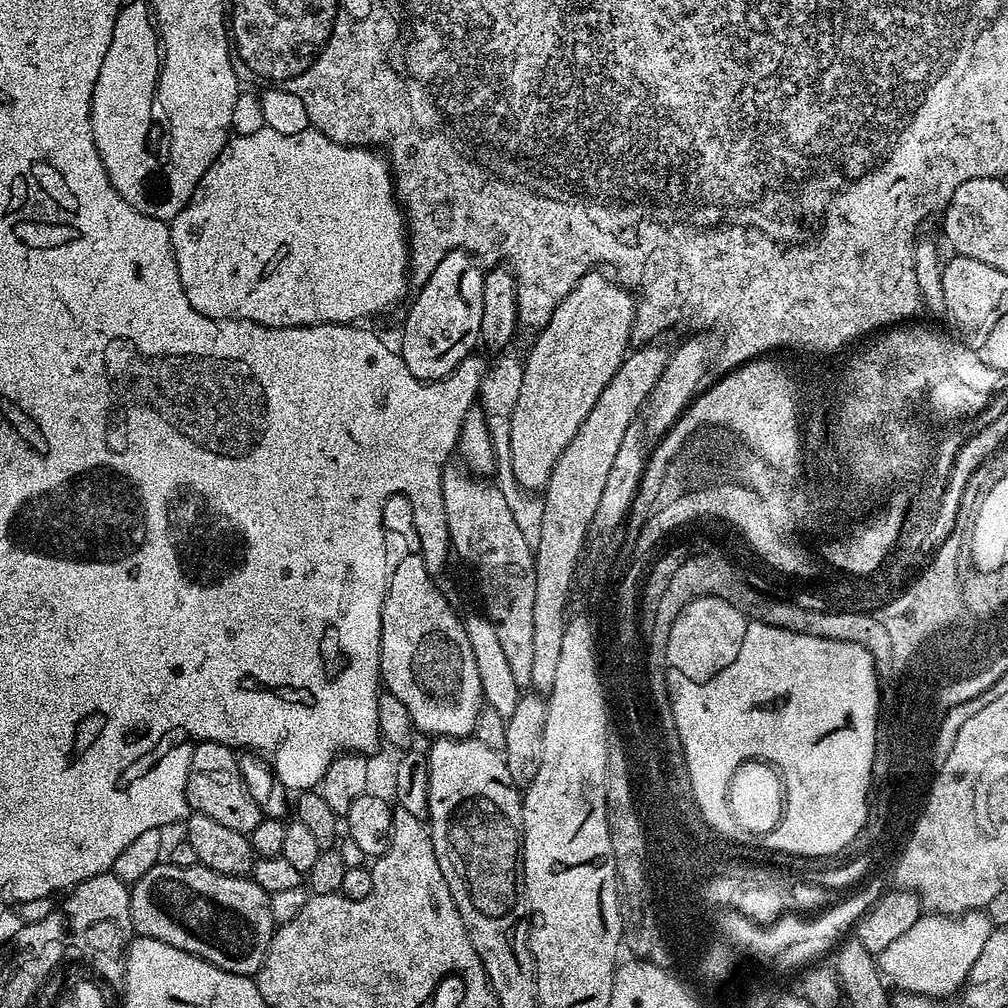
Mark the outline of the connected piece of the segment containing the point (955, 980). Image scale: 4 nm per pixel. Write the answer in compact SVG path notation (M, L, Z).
M980 910L966 912L963 916L922 917L898 938L898 942L890 942L886 950L878 953L878 967L902 992L933 998L959 993L993 927L991 919Z

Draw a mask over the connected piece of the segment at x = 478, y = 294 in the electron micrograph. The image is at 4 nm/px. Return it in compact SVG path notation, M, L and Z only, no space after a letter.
M466 251L448 252L434 274L419 285L416 301L408 308L404 333L398 351L410 374L422 381L442 380L458 367L467 356L473 355L480 344L482 326L482 290L485 269L481 261Z

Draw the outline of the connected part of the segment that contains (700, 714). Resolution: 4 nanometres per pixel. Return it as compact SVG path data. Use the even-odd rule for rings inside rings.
M752 622L746 630L738 658L717 676L699 684L672 670L666 679L673 726L685 750L686 769L697 786L698 803L704 807L700 819L716 836L725 836L736 844L769 848L772 852L789 852L792 856L832 856L863 830L868 820L868 787L872 784L872 770L876 763L876 735L881 717L881 687L876 662L863 644L855 644L853 640L827 640L825 636L812 636L809 632L793 632L790 628L778 628L767 622Z

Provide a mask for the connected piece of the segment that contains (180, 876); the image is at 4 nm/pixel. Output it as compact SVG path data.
M161 862L154 866L154 870L149 870L146 874L142 874L142 878L138 878L138 882L131 885L130 891L132 893L132 897L130 898L130 912L132 914L132 926L136 936L145 936L146 938L154 938L158 942L166 942L178 950L189 952L191 956L197 956L199 960L210 962L215 968L221 968L239 976L255 977L256 973L259 972L262 962L268 953L272 934L276 931L278 925L274 914L270 910L270 902L272 901L270 893L262 890L262 886L258 886L255 880L248 876L218 874L218 870L210 870L205 864L199 862L194 866L174 866L170 862Z

